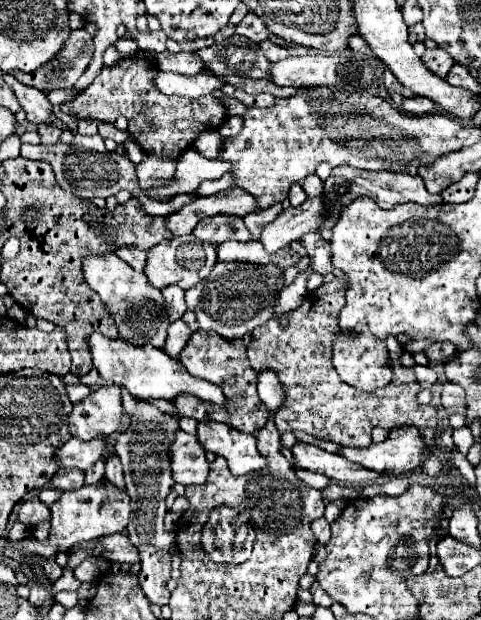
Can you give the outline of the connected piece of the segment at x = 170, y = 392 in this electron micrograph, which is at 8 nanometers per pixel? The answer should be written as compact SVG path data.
M103 333L87 335L87 345L89 345L89 351L93 355L93 365L99 371L99 375L107 383L127 387L133 397L141 397L141 399L151 397L151 399L171 401L179 393L193 393L201 401L209 401L215 405L221 405L221 401L225 401L223 393L217 385L189 375L189 371L177 359L169 357L165 351L161 351L153 345L135 345L135 343L129 343L121 337L109 339Z

